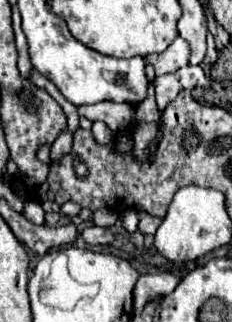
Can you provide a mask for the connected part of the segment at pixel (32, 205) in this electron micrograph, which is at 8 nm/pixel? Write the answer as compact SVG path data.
M32 199L24 201L24 215L26 215L26 219L30 219L36 225L44 223L44 211L42 211L42 207L40 207L40 203L36 203Z

